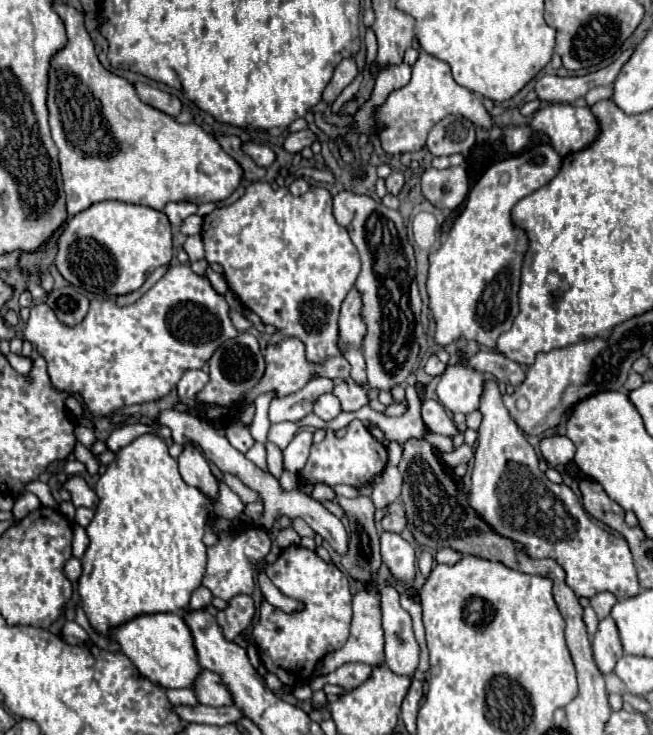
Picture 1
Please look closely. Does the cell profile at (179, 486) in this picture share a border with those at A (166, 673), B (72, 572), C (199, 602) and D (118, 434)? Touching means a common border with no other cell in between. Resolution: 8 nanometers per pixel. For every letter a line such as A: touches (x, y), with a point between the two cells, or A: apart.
A: touches (142, 614)
B: touches (81, 571)
C: touches (191, 595)
D: touches (136, 438)

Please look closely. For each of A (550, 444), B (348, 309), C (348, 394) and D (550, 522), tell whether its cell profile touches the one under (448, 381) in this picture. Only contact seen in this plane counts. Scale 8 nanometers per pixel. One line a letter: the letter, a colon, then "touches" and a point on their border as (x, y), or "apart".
A: apart
B: apart
C: apart
D: touches (483, 392)

